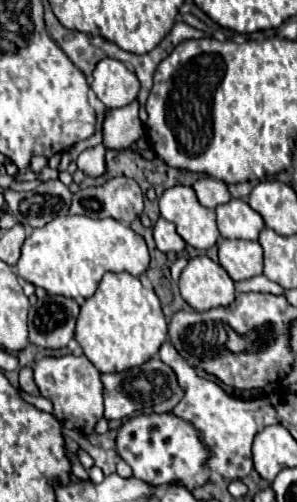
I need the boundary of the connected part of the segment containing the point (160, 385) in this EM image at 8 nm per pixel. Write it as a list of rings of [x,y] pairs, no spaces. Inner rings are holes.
[[[157,356],[149,358],[143,366],[135,366],[125,372],[113,372],[113,374],[101,374],[103,382],[103,400],[105,400],[105,418],[107,420],[119,420],[129,418],[137,412],[151,412],[155,404],[161,404],[163,400],[171,398],[177,390],[177,378],[175,372],[163,364]]]

